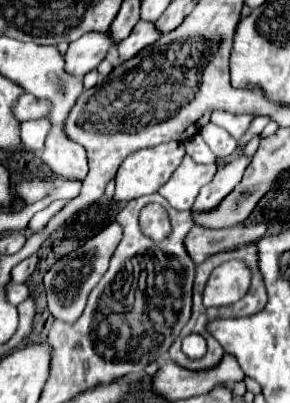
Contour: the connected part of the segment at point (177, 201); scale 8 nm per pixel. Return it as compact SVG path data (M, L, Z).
M185 157L183 163L171 175L171 179L159 189L159 193L169 201L171 207L179 211L191 209L195 197L199 195L199 189L211 179L213 175L205 175L205 165L199 165L193 159Z

